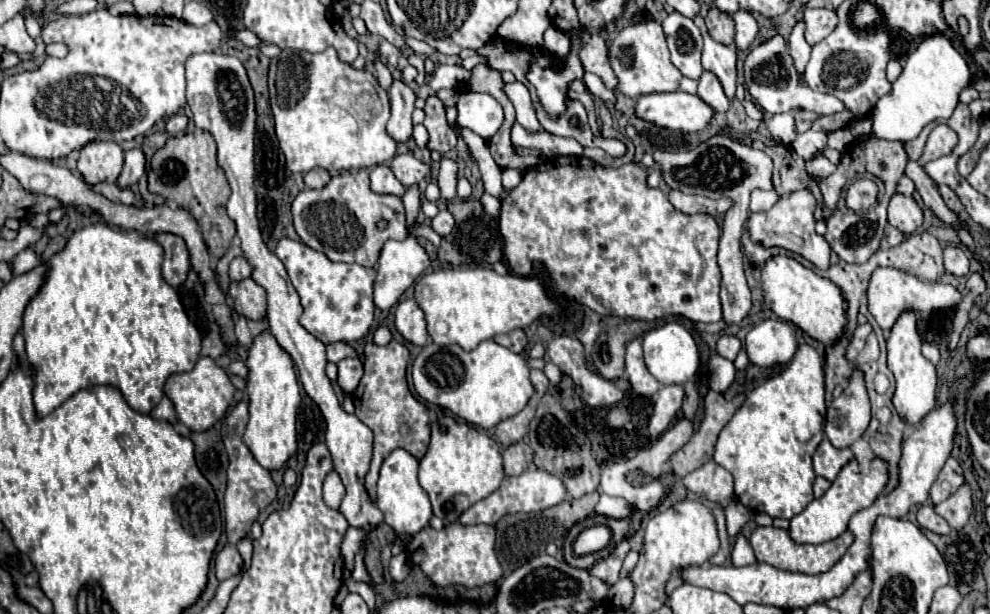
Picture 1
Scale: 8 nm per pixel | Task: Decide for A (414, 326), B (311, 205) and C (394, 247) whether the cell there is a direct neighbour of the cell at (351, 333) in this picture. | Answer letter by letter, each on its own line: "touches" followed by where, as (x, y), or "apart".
A: apart
B: touches (333, 260)
C: touches (373, 288)

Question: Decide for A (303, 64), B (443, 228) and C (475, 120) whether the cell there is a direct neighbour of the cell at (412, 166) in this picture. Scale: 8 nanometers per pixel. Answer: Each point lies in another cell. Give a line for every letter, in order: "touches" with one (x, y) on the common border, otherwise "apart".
A: touches (393, 156)
B: apart
C: apart

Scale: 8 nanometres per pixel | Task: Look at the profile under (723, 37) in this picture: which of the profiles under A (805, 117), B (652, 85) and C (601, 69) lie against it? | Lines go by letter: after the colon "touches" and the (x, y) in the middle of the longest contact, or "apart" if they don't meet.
A: apart
B: apart
C: apart

